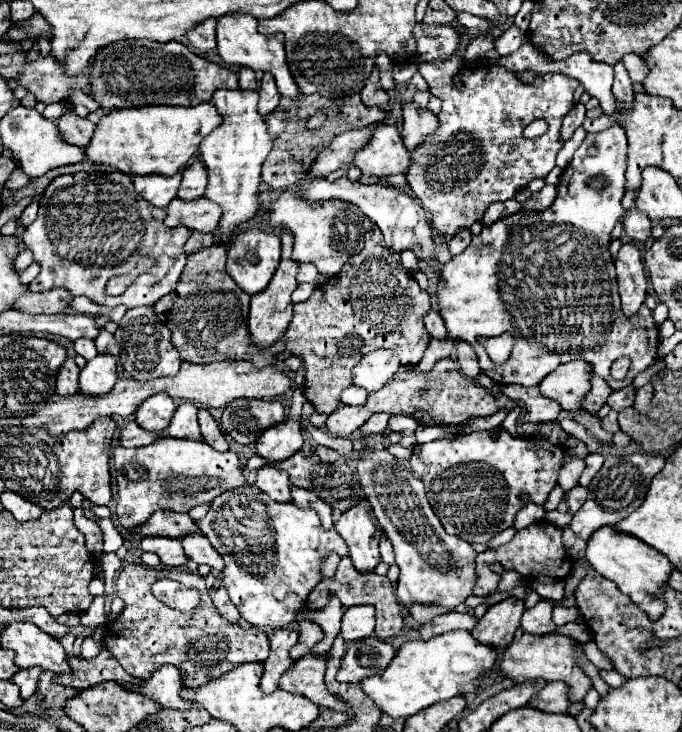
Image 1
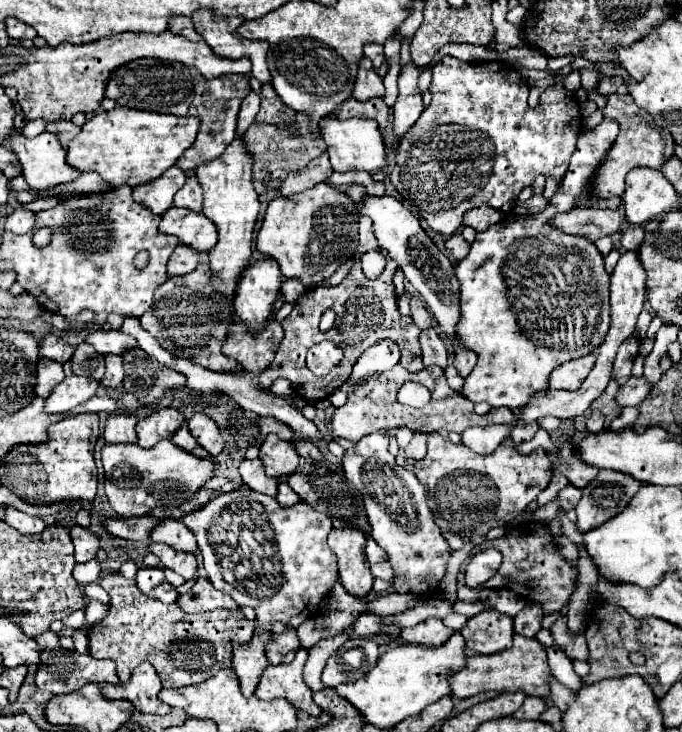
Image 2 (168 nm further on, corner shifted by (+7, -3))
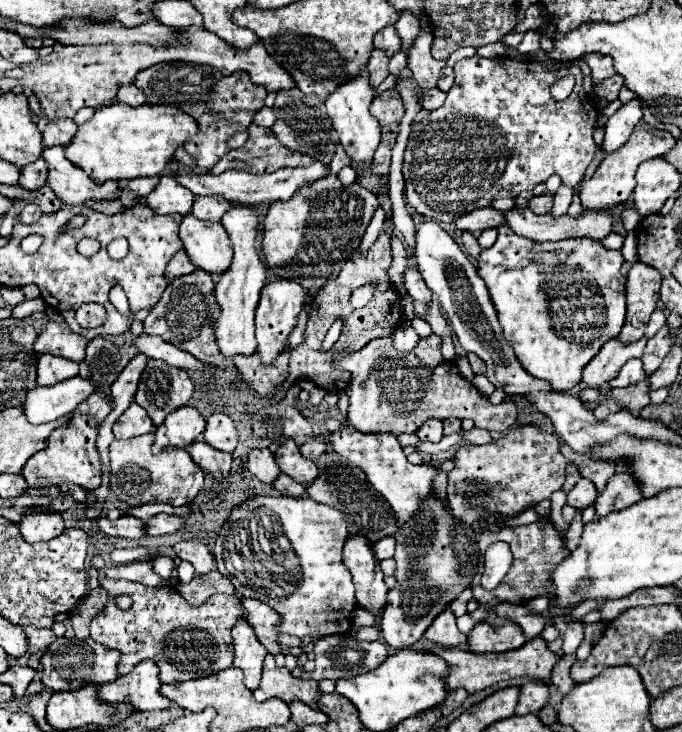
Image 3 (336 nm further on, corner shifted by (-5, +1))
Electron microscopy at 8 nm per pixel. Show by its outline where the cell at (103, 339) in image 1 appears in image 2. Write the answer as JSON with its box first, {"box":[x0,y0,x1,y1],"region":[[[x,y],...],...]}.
{"box":[102,355,124,387],"region":[[[104,355],[104,363],[106,363],[106,373],[104,373],[102,385],[118,387],[122,383],[122,377],[124,377],[120,355]]]}

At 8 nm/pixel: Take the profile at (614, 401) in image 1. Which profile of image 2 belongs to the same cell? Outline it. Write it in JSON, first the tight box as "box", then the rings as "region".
{"box":[616,377,650,407],"region":[[[630,377],[616,393],[618,407],[636,407],[640,405],[650,391],[650,385],[642,377]]]}

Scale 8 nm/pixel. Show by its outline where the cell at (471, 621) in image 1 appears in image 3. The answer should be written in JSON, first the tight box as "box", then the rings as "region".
{"box":[424,611,466,647],"region":[[[442,611],[442,615],[438,615],[434,619],[434,623],[428,627],[428,631],[424,633],[428,641],[434,641],[442,647],[462,647],[466,643],[466,635],[462,635],[456,627],[456,617],[454,613]]]}

